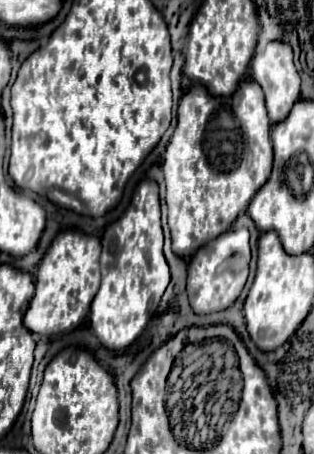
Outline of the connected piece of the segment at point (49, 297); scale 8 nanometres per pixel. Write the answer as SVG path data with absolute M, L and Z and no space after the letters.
M65 230L55 236L47 254L43 256L35 276L35 296L23 318L29 332L51 336L73 330L89 314L91 300L99 290L101 242L77 230Z

